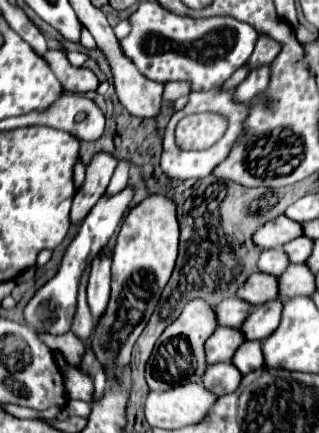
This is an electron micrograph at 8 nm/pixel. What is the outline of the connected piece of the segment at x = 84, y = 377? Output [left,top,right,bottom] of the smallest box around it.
[58,348,94,402]

